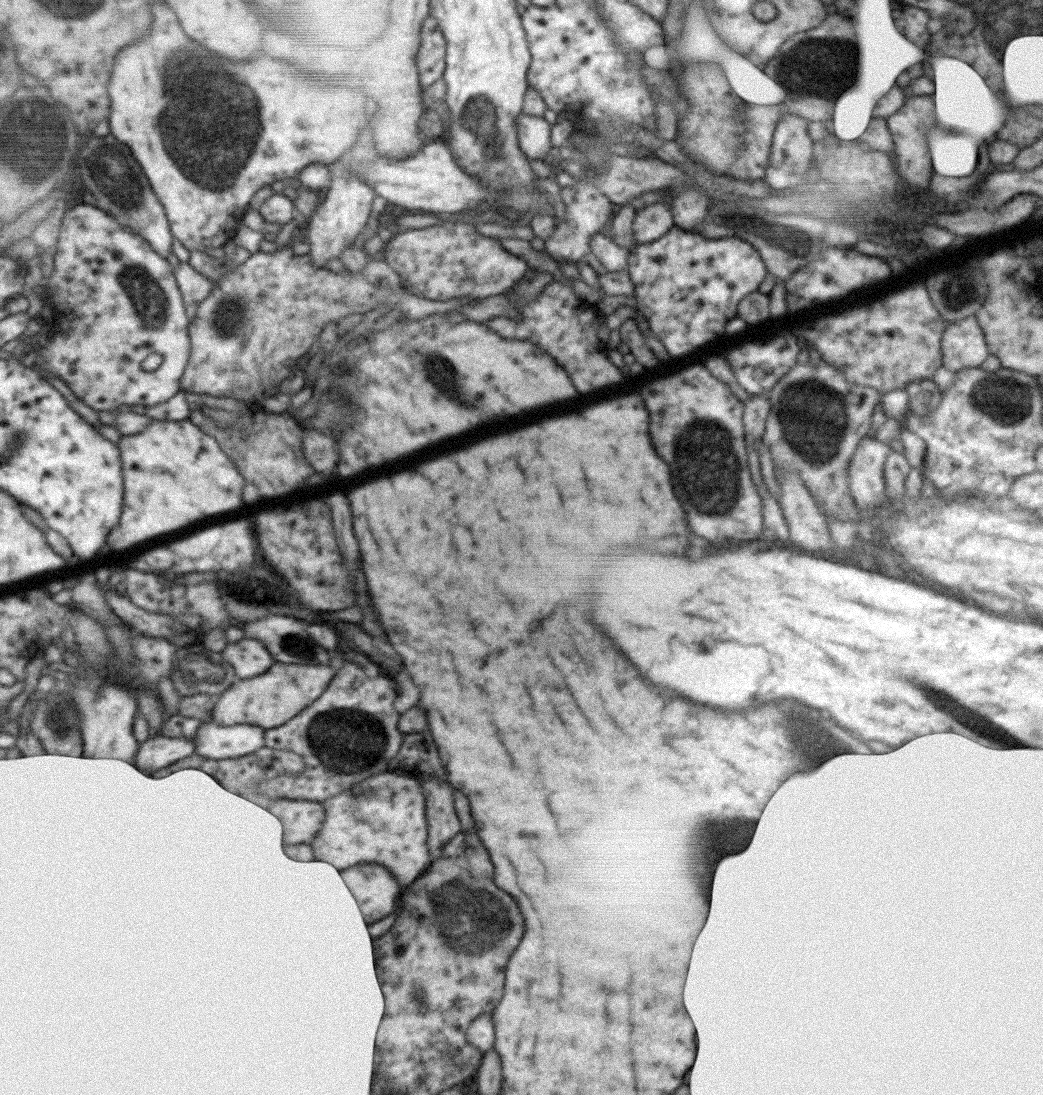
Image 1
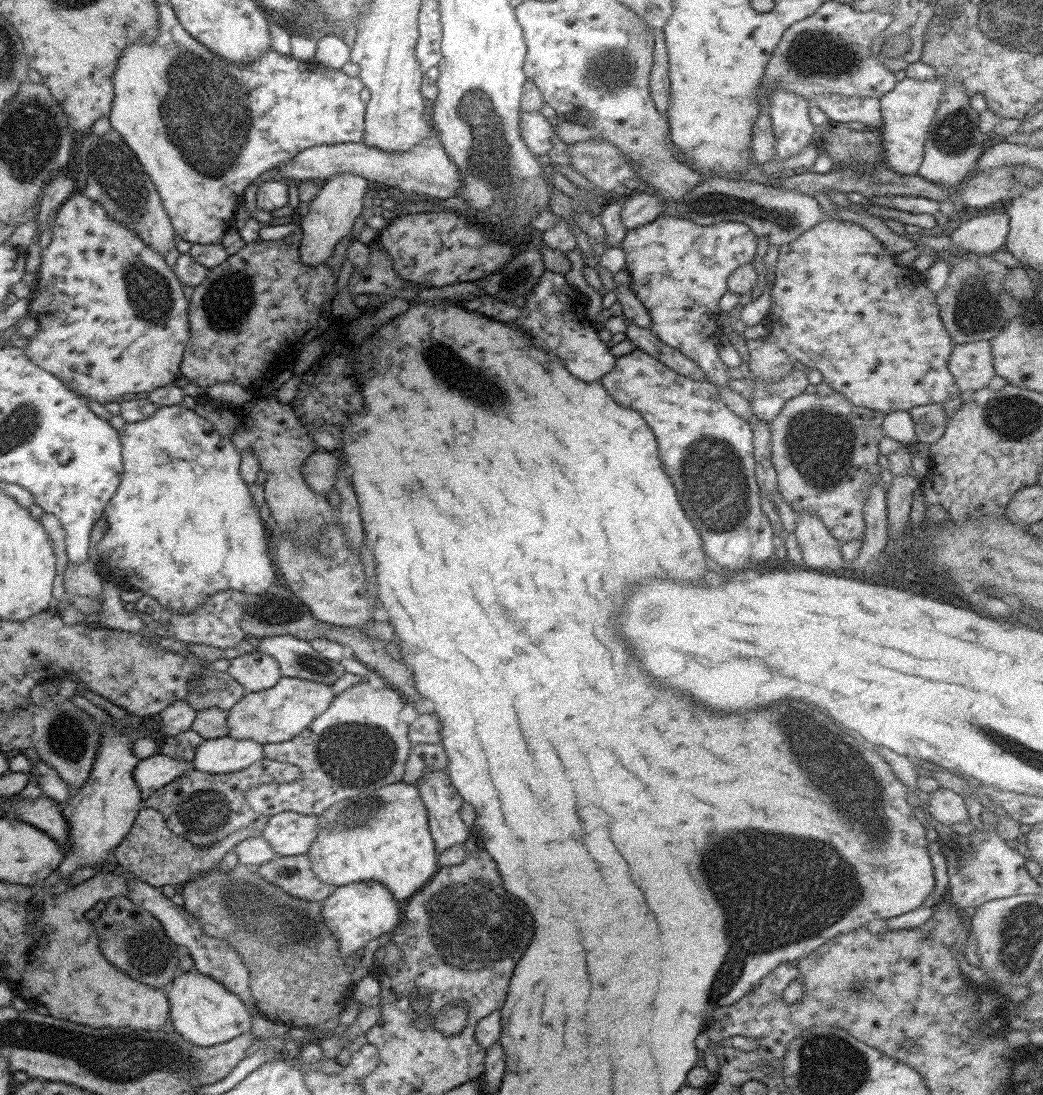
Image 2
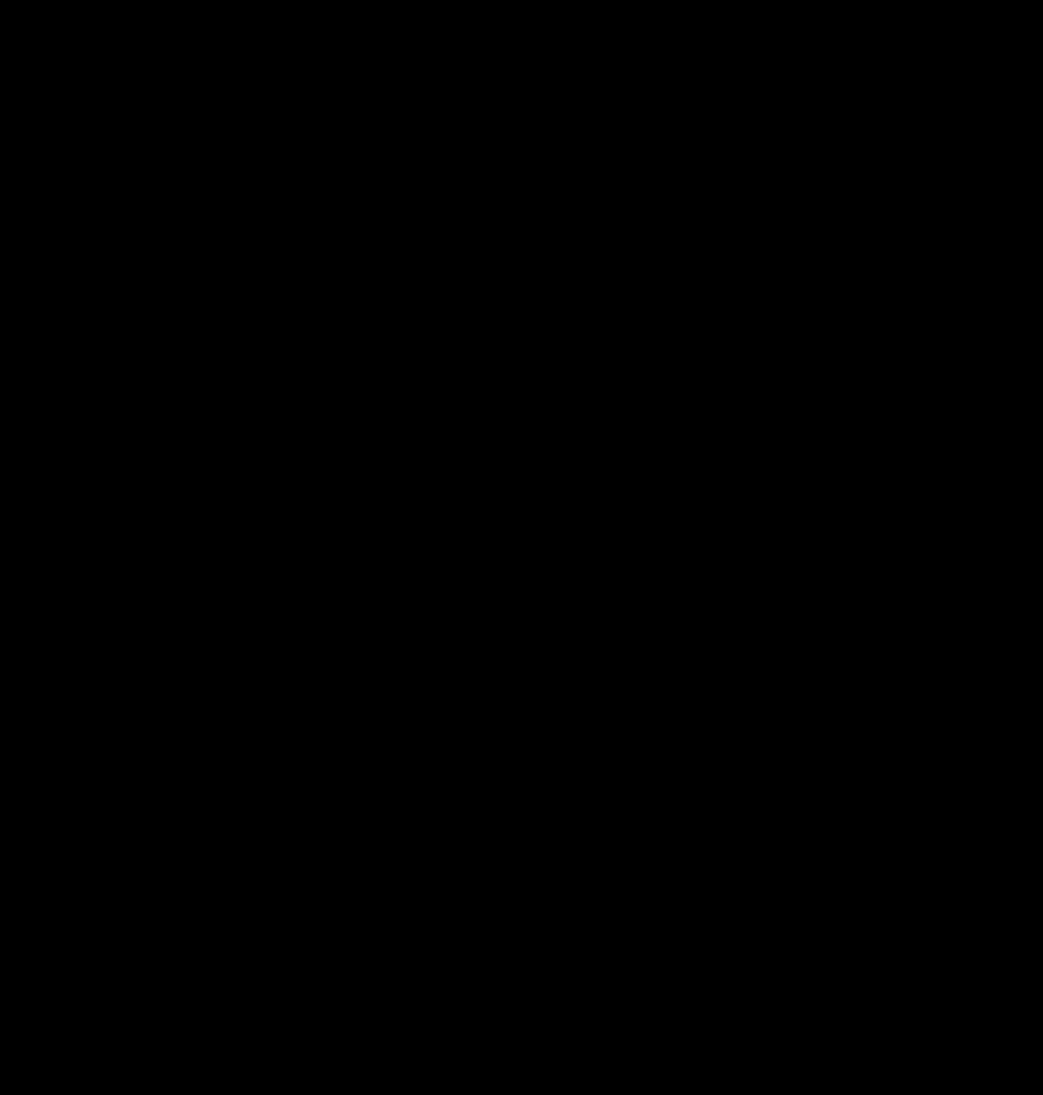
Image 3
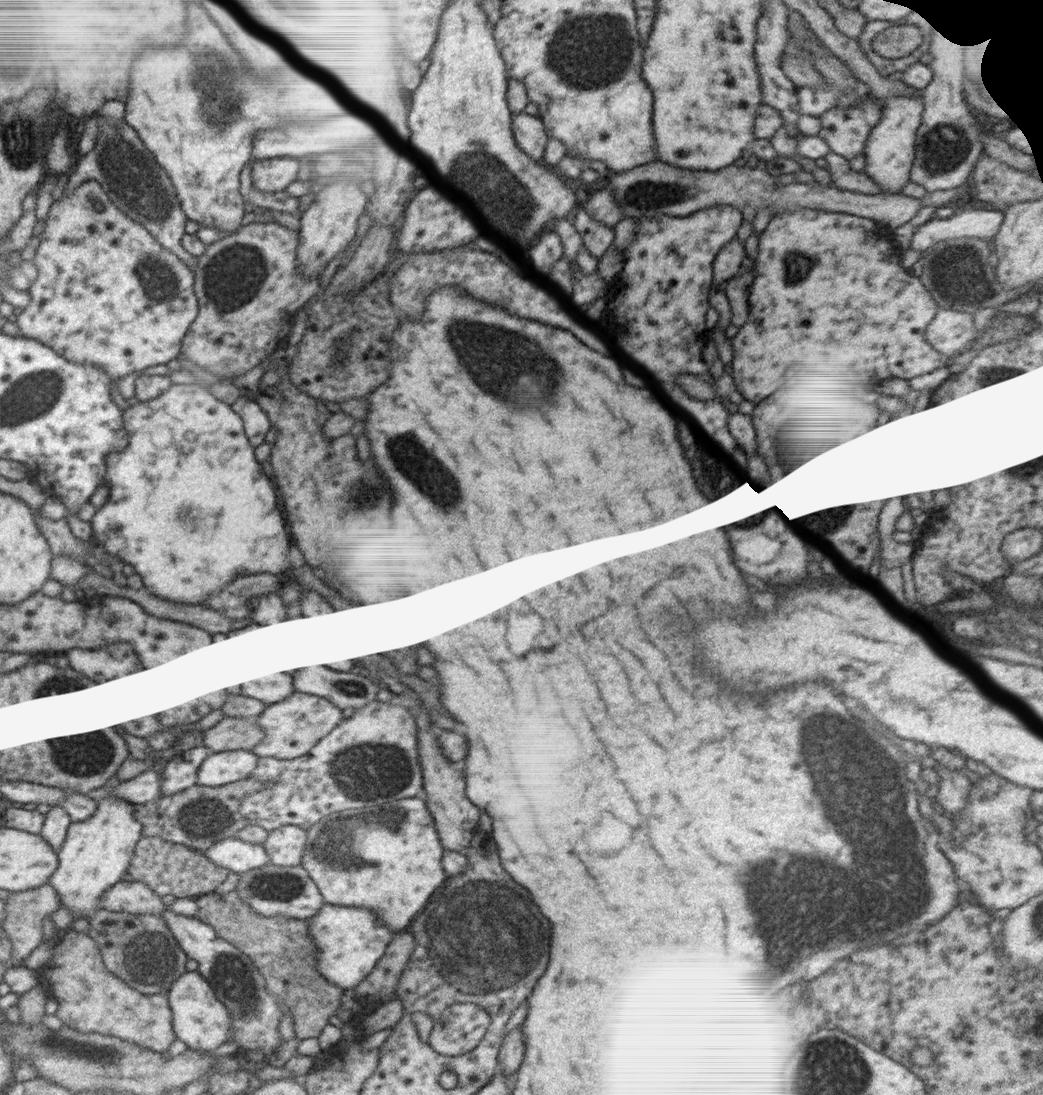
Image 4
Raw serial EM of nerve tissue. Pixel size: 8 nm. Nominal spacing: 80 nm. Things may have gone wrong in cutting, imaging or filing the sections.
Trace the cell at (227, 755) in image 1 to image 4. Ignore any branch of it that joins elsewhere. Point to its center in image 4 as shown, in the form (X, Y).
(223, 768)

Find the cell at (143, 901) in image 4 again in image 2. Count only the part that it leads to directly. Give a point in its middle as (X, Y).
(85, 988)

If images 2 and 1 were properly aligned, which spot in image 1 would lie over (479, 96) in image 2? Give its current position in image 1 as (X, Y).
(483, 106)

